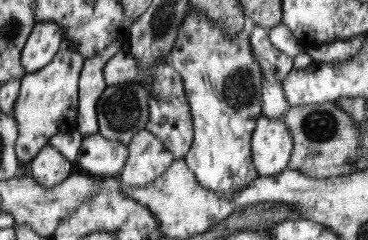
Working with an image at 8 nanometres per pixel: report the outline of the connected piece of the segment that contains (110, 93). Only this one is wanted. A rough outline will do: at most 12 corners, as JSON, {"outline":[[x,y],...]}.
{"outline":[[142,82],[107,87],[99,133],[128,144],[149,121]]}

